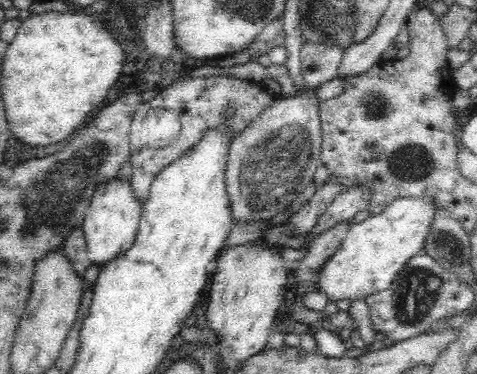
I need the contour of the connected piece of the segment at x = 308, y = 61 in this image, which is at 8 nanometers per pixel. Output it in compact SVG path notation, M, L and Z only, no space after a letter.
M307 44L300 54L302 76L308 88L313 89L338 77L343 59L343 50L339 50L339 46Z

